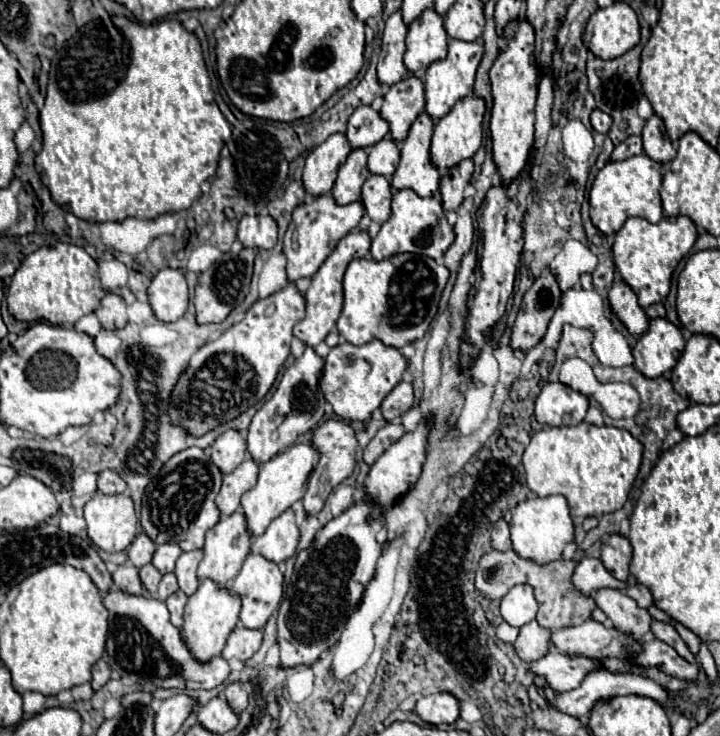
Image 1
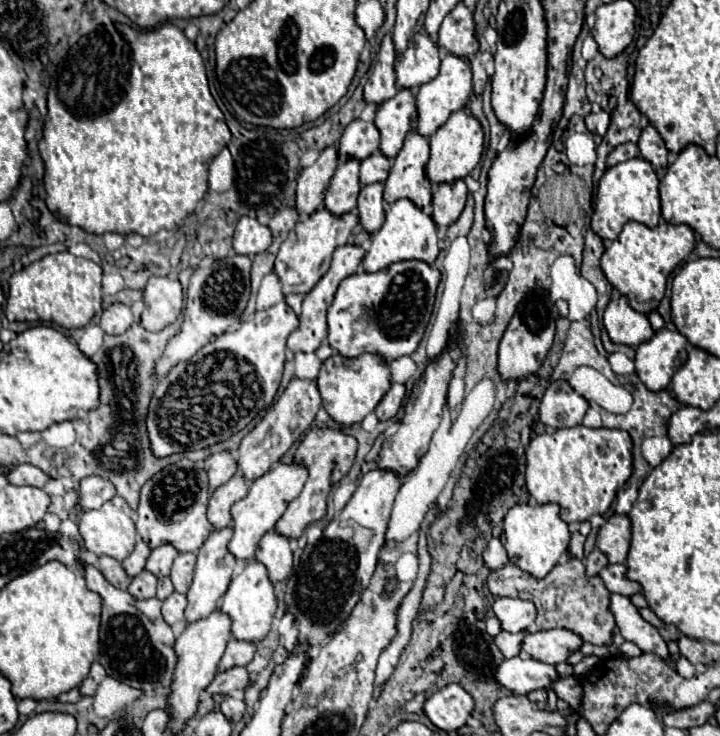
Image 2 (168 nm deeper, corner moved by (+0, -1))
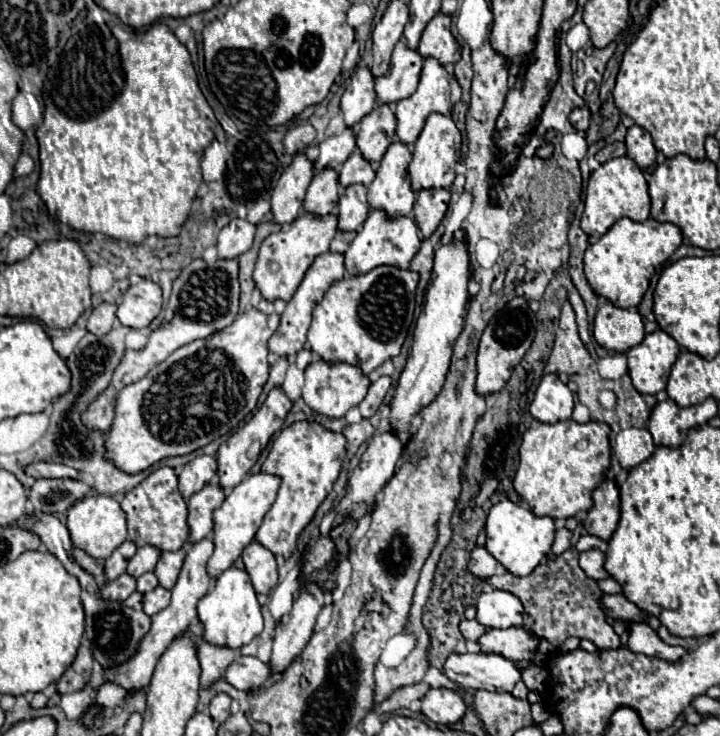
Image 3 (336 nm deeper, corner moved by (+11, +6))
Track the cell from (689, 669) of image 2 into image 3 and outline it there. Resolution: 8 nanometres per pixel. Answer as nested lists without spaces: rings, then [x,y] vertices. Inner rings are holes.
[[[632,623],[630,625],[630,639],[628,639],[628,649],[634,653],[642,653],[648,657],[660,657],[664,661],[676,661],[680,659],[686,649],[682,647],[670,647],[666,645],[656,631],[646,625],[646,623]]]

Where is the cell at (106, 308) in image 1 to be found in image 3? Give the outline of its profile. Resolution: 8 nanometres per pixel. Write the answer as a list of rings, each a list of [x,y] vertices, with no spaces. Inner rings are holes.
[[[102,303],[92,311],[92,315],[88,319],[88,331],[102,337],[112,329],[114,319],[116,319],[116,305]]]

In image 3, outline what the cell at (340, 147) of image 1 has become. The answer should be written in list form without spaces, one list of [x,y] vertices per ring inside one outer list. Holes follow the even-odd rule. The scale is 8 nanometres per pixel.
[[[298,153],[272,191],[270,203],[272,203],[274,223],[284,225],[292,223],[298,217],[312,177],[314,177],[312,161],[304,153]]]

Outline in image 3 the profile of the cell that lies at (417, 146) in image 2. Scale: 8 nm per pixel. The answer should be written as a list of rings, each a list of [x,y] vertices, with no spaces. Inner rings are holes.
[[[402,141],[392,143],[376,169],[376,179],[368,185],[368,205],[382,209],[390,219],[412,215],[416,193],[410,189],[408,161],[412,161],[408,147]]]

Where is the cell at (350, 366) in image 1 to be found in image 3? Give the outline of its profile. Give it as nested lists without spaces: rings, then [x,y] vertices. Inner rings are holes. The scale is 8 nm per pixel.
[[[314,361],[308,365],[306,373],[306,383],[302,387],[302,399],[306,405],[320,415],[340,419],[344,417],[352,407],[356,407],[368,393],[368,377],[360,373],[354,365],[344,365],[344,363],[326,363],[326,361]]]

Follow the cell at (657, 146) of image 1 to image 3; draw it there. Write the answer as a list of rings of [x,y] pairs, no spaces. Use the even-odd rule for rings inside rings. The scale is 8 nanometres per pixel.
[[[634,125],[626,133],[626,147],[628,147],[628,157],[636,161],[640,169],[648,169],[656,161],[656,147],[652,145],[652,137],[646,129]]]

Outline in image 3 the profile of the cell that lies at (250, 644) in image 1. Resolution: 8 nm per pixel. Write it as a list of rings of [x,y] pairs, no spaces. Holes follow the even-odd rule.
[[[196,641],[196,657],[202,667],[200,675],[200,685],[210,687],[214,685],[228,665],[234,661],[234,651],[232,649],[216,649],[216,645],[208,645],[206,641]]]

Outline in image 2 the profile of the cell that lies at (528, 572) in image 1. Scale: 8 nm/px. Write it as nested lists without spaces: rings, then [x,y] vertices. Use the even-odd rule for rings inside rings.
[[[569,558],[567,564],[557,564],[545,578],[535,578],[529,572],[523,572],[513,562],[505,564],[503,568],[491,570],[487,576],[489,592],[495,596],[511,596],[511,598],[525,598],[537,606],[537,630],[549,628],[569,628],[577,632],[585,642],[591,644],[605,644],[611,640],[611,630],[615,620],[607,608],[609,592],[599,576],[587,578],[585,566],[577,558]]]

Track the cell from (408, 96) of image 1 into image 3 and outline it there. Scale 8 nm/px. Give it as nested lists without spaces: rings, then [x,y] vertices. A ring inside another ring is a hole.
[[[390,105],[376,107],[360,121],[360,131],[356,133],[356,147],[360,149],[362,157],[368,163],[372,165],[380,163],[388,145],[394,139],[394,129],[396,129],[396,117]]]

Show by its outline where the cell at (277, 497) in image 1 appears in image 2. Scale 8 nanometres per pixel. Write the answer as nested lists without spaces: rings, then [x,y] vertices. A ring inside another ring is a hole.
[[[289,462],[289,464],[277,464],[275,468],[265,472],[261,478],[251,482],[249,494],[231,508],[231,516],[233,516],[233,522],[235,522],[233,524],[235,534],[233,534],[231,542],[229,542],[229,548],[231,548],[235,558],[249,560],[249,558],[255,556],[255,548],[257,548],[261,536],[275,528],[277,520],[287,510],[287,504],[295,496],[299,496],[299,492],[303,490],[303,486],[307,482],[307,476],[309,476],[309,472],[307,472],[307,468],[303,464]]]

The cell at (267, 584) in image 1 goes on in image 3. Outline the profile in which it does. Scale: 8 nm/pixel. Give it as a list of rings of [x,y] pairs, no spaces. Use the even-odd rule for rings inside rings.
[[[230,567],[224,571],[214,587],[198,601],[196,605],[198,619],[204,625],[202,639],[218,645],[218,647],[228,647],[228,649],[240,649],[248,645],[256,635],[262,631],[262,613],[260,613],[260,603],[256,599],[256,593],[252,589],[252,583],[248,581],[248,573],[242,569]]]

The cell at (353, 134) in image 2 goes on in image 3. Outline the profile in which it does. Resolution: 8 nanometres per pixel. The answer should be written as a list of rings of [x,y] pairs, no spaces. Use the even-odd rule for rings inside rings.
[[[344,129],[340,135],[324,139],[318,145],[318,149],[320,149],[320,153],[314,159],[314,171],[324,171],[324,169],[338,171],[340,165],[356,149],[356,135],[352,129]]]

